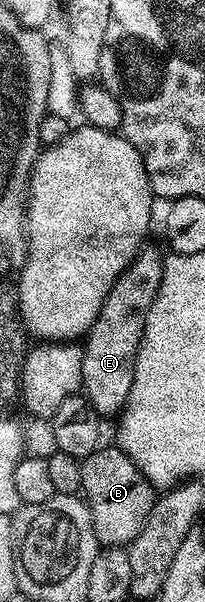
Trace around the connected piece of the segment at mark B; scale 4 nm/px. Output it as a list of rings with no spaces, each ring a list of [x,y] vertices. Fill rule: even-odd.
[[[116,445],[90,453],[90,457],[82,460],[80,472],[80,490],[90,509],[97,544],[101,548],[127,548],[138,537],[138,533],[142,533],[156,504],[157,488],[141,473],[136,462]]]

